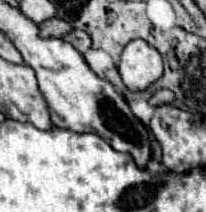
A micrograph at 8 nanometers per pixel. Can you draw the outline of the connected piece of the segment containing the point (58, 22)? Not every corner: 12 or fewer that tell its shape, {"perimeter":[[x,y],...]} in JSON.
{"perimeter":[[59,17],[43,21],[43,37],[63,37],[73,31],[69,21]]}

